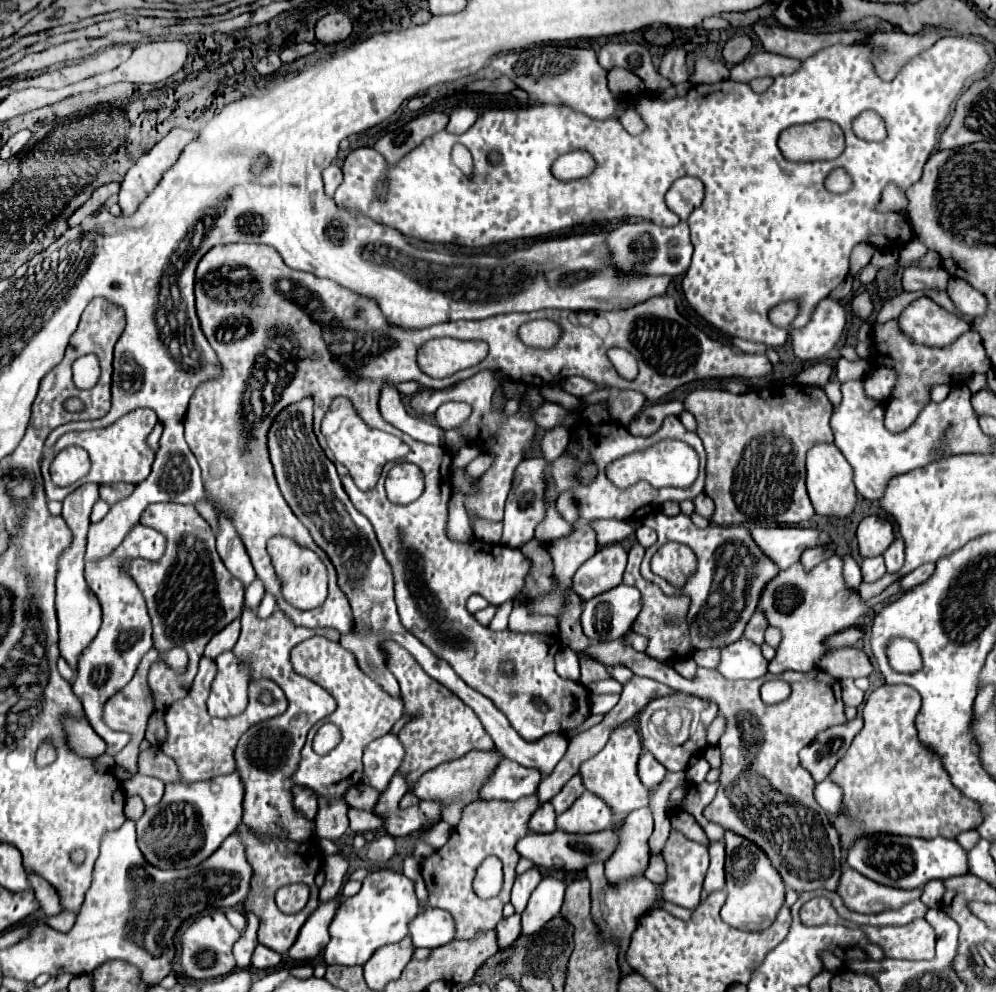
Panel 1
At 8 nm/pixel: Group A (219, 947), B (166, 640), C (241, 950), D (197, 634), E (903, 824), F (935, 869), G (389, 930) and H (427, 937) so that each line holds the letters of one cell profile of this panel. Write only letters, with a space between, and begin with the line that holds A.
A
B D
C
E
F
G
H

